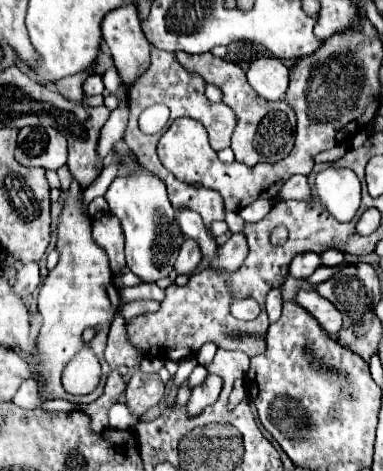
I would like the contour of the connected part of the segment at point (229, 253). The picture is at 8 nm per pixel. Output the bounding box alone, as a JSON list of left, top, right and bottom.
[214,232,248,270]

